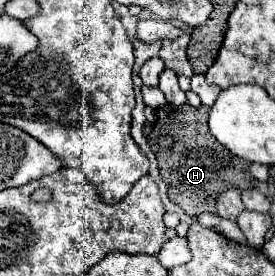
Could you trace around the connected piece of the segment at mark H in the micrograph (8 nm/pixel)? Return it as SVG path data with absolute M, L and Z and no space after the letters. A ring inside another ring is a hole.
M135 98L135 108L133 108L133 122L131 122L131 136L135 140L135 144L141 148L141 152L149 158L151 168L149 174L157 180L161 178L167 186L169 186L169 200L177 206L181 206L189 216L197 218L203 212L215 212L215 204L207 204L207 198L215 200L217 194L225 192L227 188L253 188L257 182L251 178L249 174L249 162L239 160L235 156L231 156L231 152L221 146L213 134L207 128L207 114L209 108L201 106L201 108L193 108L189 104L185 106L163 106L159 108L159 114L171 114L171 136L175 136L175 144L171 146L171 150L161 150L161 148L153 148L147 144L147 138L141 132L141 126L145 122L143 116L143 100ZM159 160L159 166L157 166ZM161 172L161 176L159 176Z

